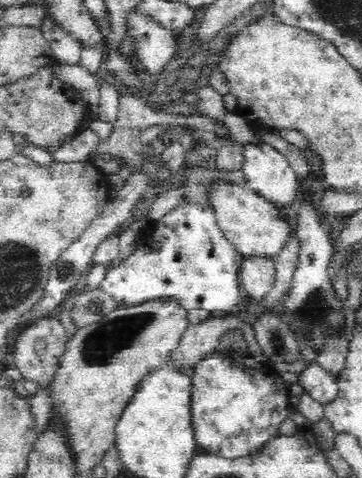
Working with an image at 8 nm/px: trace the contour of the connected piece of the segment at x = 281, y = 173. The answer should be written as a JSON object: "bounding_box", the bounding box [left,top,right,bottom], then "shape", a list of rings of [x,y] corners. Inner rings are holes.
{"bounding_box":[241,139,300,206],"shape":[[[261,139],[260,143],[251,141],[251,143],[241,144],[241,157],[241,171],[245,174],[246,184],[251,189],[261,193],[263,198],[277,206],[291,205],[295,202],[300,187],[297,184],[297,175],[281,151]]]}

